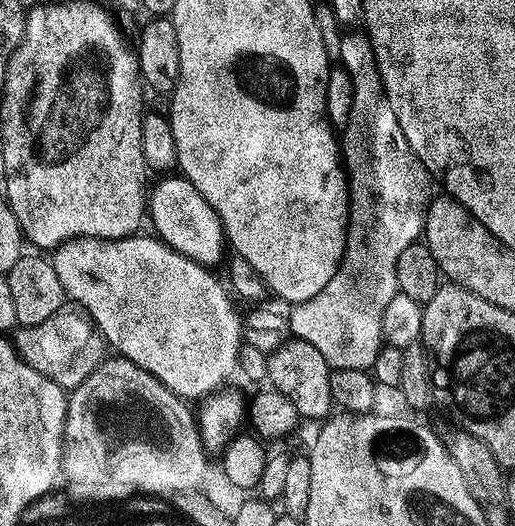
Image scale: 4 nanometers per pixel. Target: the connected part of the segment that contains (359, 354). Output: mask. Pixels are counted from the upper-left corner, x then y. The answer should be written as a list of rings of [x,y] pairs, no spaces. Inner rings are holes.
[[[357,28],[353,34],[345,33],[341,37],[338,60],[344,69],[350,72],[354,84],[354,104],[348,124],[342,130],[342,161],[348,175],[346,248],[340,266],[334,272],[334,276],[330,276],[330,284],[326,284],[326,288],[322,288],[318,296],[310,296],[310,300],[295,303],[289,309],[292,311],[287,311],[286,317],[289,331],[295,337],[306,340],[306,344],[314,344],[314,348],[322,352],[332,370],[354,368],[371,371],[384,336],[382,312],[386,312],[386,304],[390,304],[390,300],[394,300],[398,292],[398,256],[402,256],[402,251],[410,248],[410,244],[424,233],[424,215],[430,201],[428,189],[431,188],[433,179],[428,169],[416,159],[406,136],[402,136],[398,116],[394,116],[394,108],[390,108],[388,99],[384,96],[380,71],[376,69],[374,48],[363,29]]]

